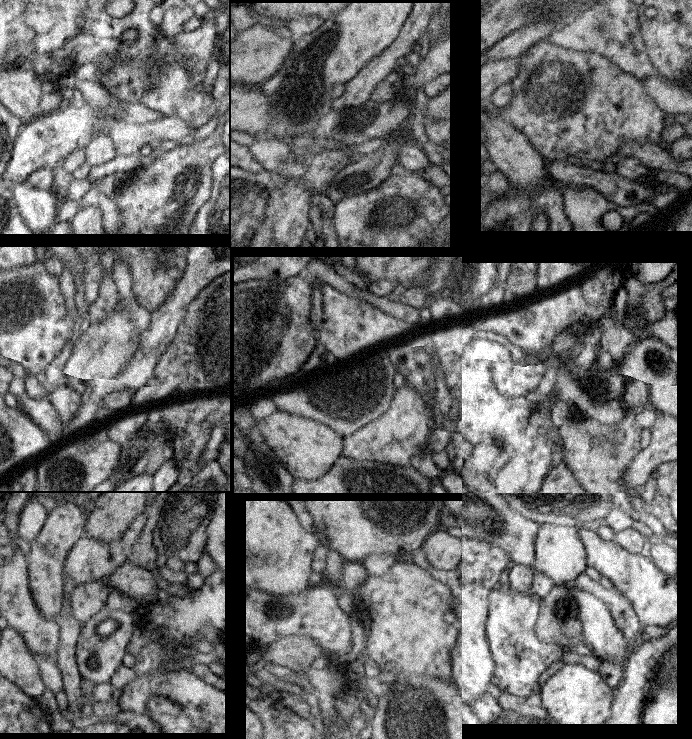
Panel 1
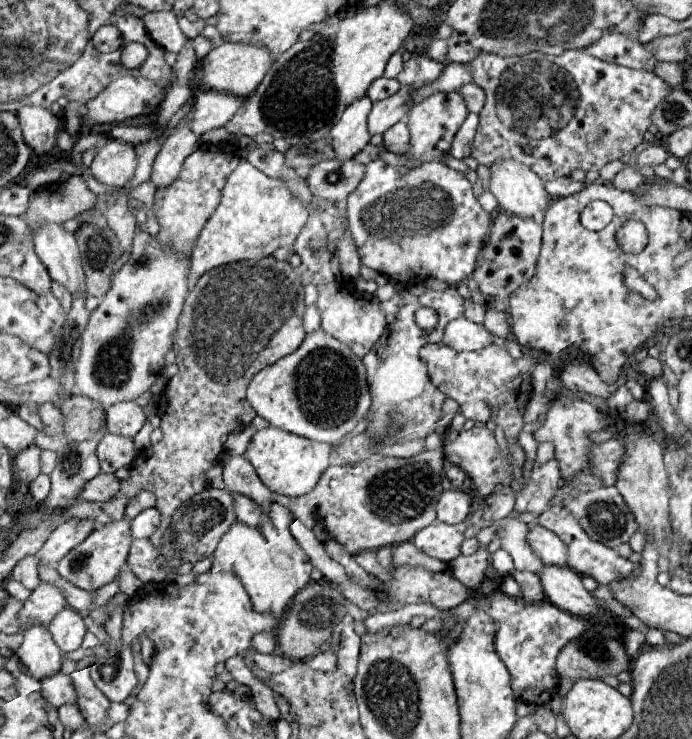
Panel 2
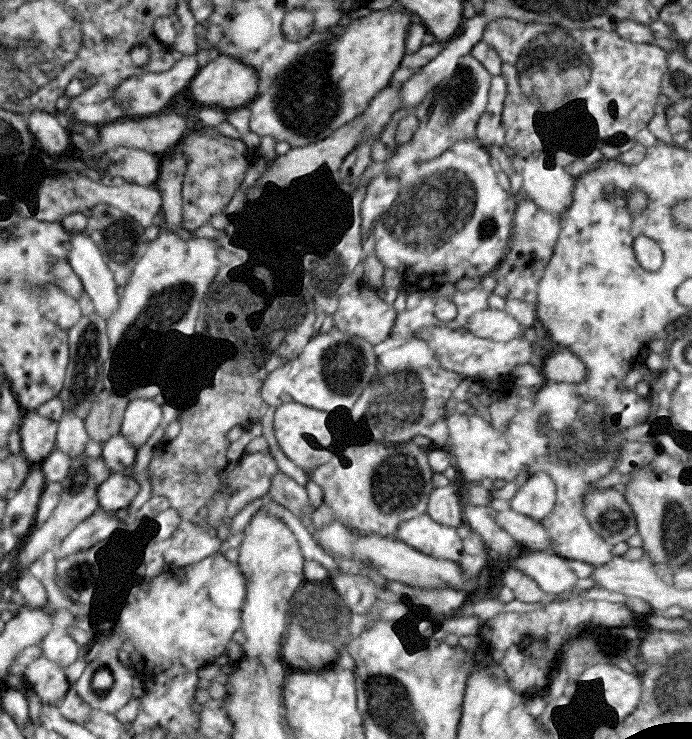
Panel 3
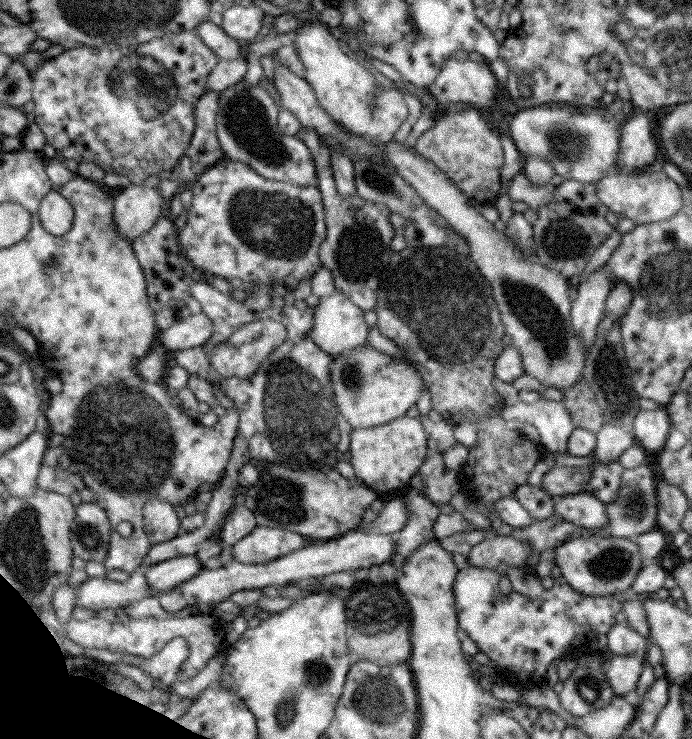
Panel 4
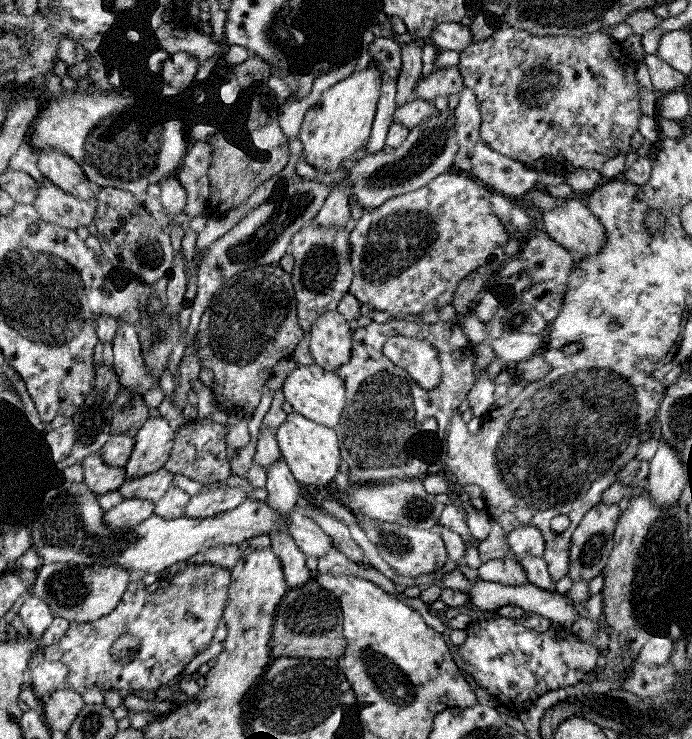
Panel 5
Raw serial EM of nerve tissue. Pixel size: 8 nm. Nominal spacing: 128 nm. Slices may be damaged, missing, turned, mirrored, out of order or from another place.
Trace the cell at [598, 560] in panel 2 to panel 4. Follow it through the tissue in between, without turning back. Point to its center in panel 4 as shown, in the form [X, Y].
[83, 295]

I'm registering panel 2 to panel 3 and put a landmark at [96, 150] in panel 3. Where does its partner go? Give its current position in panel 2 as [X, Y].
[89, 153]

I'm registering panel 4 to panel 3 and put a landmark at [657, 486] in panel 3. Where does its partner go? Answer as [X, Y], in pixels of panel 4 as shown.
[48, 493]

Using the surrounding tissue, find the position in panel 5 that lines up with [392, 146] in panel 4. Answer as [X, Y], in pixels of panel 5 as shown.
[305, 154]

